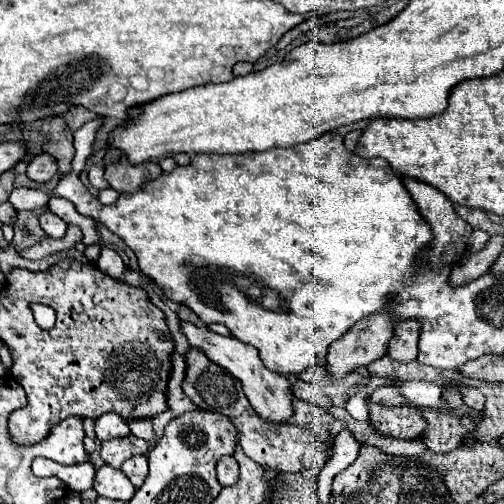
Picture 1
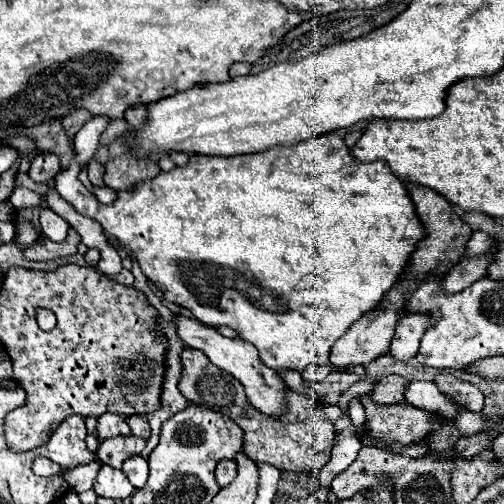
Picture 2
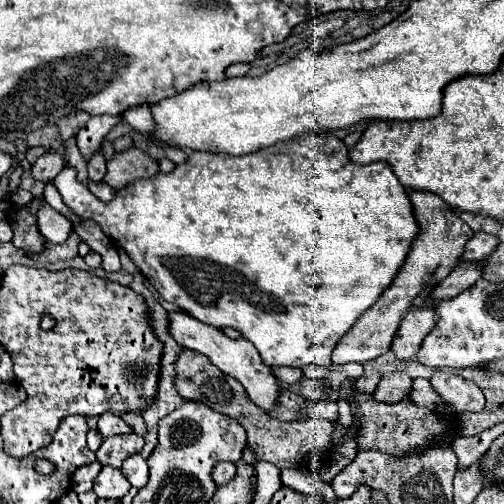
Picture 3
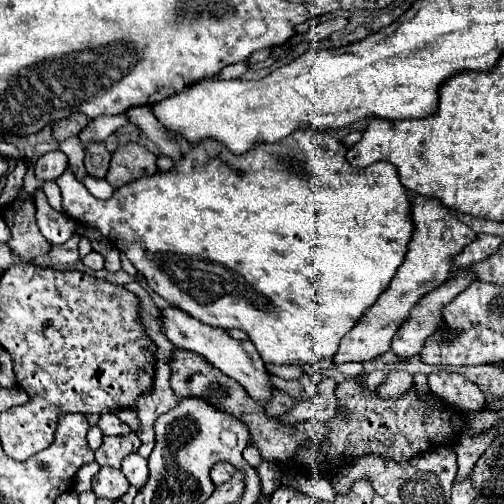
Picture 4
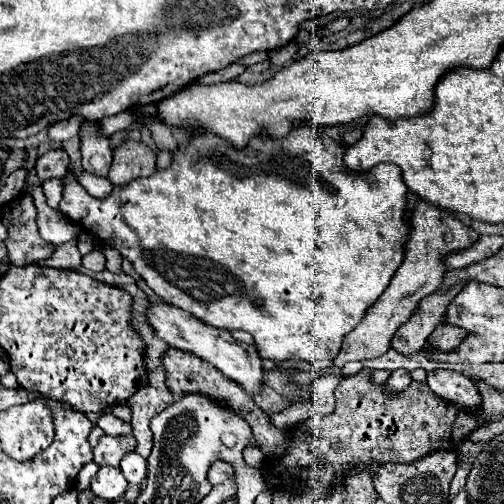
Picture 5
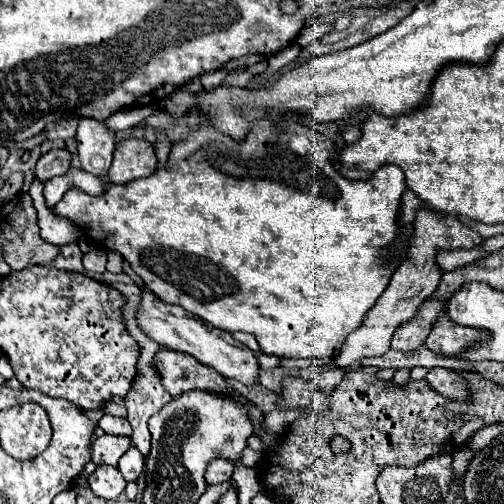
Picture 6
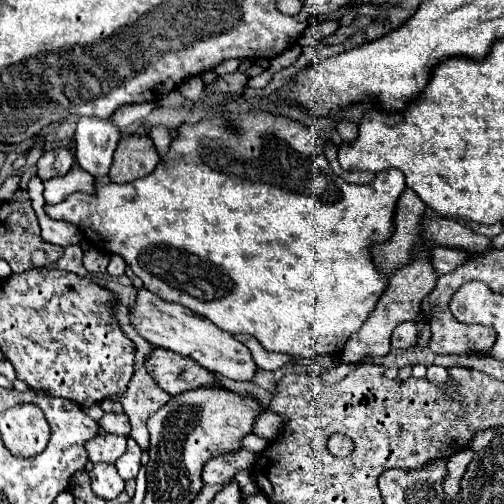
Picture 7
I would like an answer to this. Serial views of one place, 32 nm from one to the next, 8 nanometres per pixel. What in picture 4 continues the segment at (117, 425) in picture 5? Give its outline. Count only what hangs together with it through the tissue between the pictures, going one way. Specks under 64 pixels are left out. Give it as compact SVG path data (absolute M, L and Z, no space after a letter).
M110 412L100 416L98 426L100 426L104 436L120 436L120 434L128 434L130 432L130 426L124 426L122 420L116 414L110 414Z

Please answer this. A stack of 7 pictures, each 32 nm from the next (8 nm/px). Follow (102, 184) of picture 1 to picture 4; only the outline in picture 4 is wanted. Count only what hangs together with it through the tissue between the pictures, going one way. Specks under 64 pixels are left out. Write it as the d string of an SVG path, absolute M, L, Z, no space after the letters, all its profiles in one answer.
M90 144L84 164L92 178L104 178L110 164L110 154L106 152L104 144Z

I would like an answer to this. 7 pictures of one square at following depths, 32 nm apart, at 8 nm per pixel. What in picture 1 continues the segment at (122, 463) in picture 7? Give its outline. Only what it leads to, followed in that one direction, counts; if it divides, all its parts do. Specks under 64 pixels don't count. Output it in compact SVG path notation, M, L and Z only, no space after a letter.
M132 456L128 460L124 460L122 468L120 468L128 478L130 482L140 488L148 476L148 462L146 462L146 456Z

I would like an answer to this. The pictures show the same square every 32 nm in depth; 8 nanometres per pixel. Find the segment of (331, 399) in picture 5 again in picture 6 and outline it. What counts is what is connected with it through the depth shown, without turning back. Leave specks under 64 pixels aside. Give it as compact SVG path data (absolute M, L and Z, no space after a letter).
M326 368L319 375L319 388L322 393L329 395L332 389L340 383L346 374L344 368Z

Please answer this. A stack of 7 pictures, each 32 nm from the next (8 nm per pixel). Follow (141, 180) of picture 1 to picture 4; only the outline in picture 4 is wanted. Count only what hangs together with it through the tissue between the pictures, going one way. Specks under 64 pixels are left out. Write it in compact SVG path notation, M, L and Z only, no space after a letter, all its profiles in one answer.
M128 144L122 146L114 152L112 160L110 160L110 168L106 174L106 182L112 188L120 188L136 178L142 176L152 176L158 171L157 157L148 152L146 148L138 146L138 144Z

